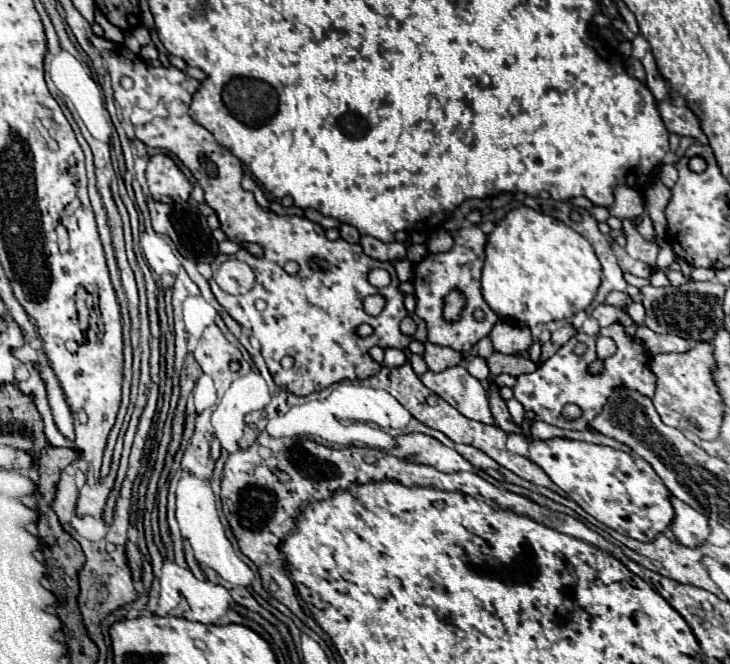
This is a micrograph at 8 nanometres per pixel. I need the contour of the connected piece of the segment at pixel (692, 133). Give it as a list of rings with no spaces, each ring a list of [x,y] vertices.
[[[658,103],[658,113],[668,127],[668,131],[676,135],[688,135],[702,145],[708,145],[708,137],[702,131],[700,119],[692,113],[690,107],[678,107],[672,103]]]

